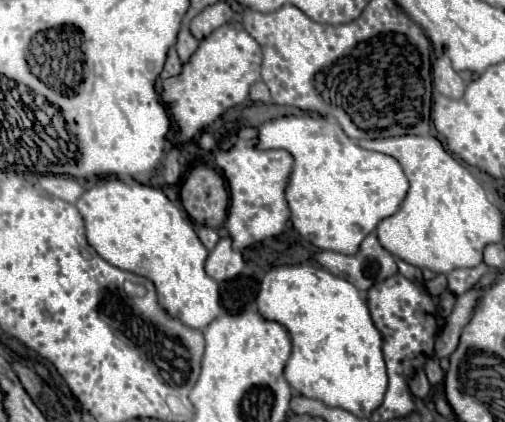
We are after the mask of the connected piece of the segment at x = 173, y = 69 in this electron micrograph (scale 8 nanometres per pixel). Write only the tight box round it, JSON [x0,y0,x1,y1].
[160,49,182,81]

